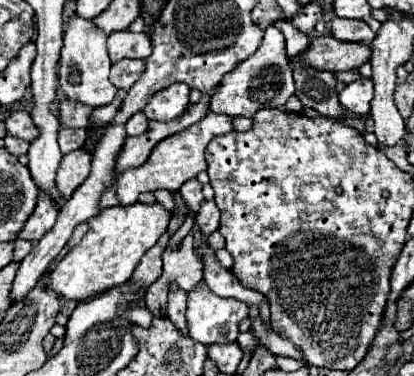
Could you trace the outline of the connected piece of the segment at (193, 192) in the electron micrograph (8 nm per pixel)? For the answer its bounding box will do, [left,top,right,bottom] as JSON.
[180,179,204,211]

